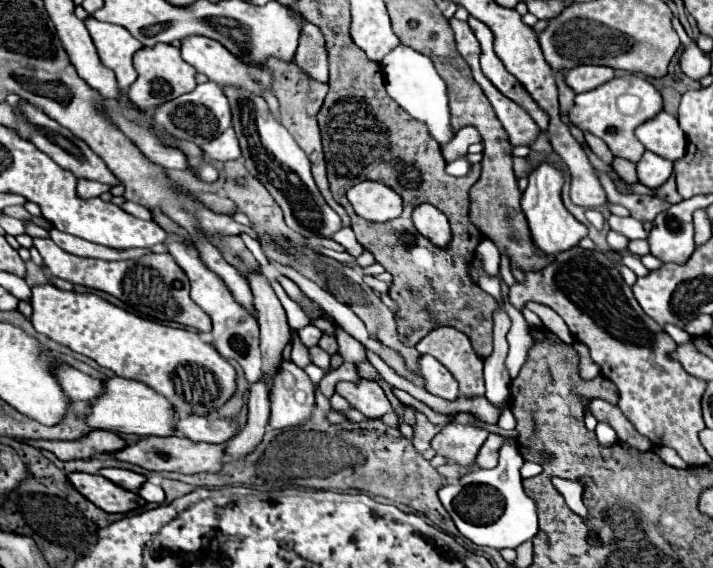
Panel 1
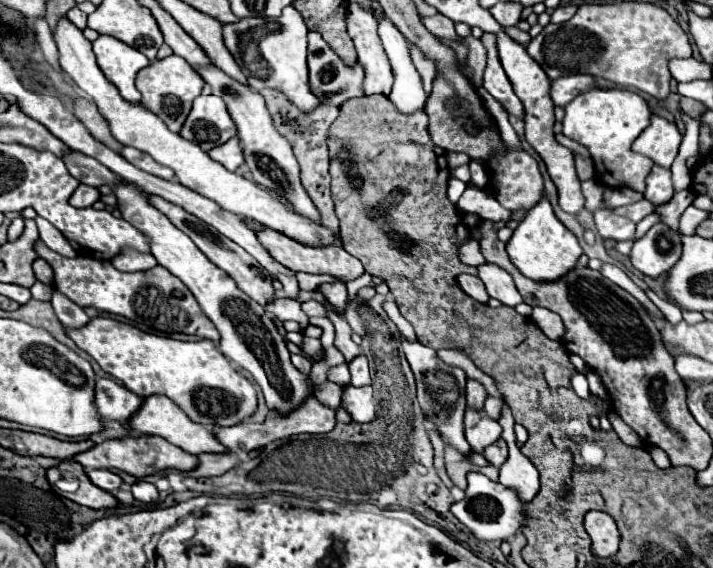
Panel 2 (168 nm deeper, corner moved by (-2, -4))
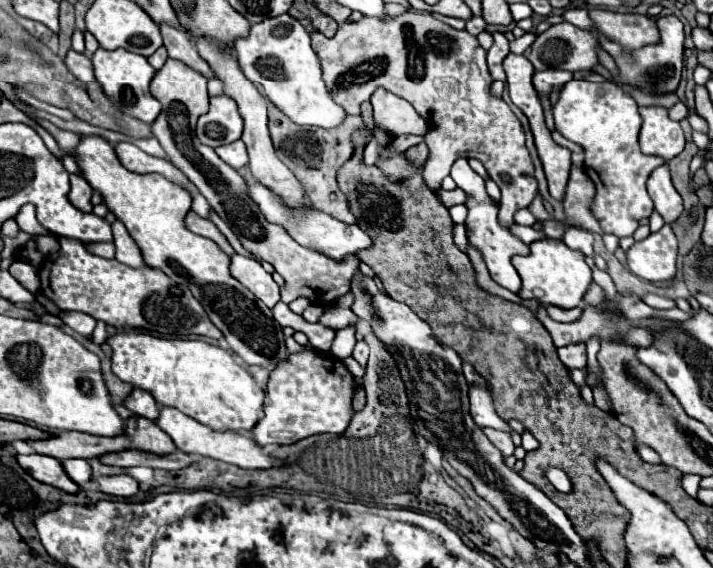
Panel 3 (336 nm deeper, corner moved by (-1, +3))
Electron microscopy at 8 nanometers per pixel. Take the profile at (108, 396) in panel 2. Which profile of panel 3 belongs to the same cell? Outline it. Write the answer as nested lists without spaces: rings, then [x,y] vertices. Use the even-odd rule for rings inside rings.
[[[138,388],[128,396],[126,408],[128,408],[130,412],[138,414],[138,416],[144,416],[144,418],[152,420],[152,422],[154,422],[154,420],[158,418],[158,414],[160,414],[160,406],[158,406],[158,402],[152,398],[152,394],[148,394],[148,392],[144,392],[144,390],[138,390]]]

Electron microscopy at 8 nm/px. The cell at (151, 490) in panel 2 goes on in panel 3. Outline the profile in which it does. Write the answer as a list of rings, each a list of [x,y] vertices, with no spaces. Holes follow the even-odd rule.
[[[120,474],[120,476],[92,476],[92,482],[98,484],[100,492],[110,494],[110,496],[134,496],[138,492],[138,482],[134,478],[130,478],[128,474]]]

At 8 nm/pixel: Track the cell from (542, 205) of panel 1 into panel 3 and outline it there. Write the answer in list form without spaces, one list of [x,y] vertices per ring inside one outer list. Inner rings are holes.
[[[546,238],[530,244],[530,256],[514,256],[514,268],[522,278],[522,288],[518,296],[522,300],[536,300],[544,306],[558,306],[562,310],[576,308],[582,302],[588,286],[592,284],[592,270],[584,262],[584,256],[576,250],[570,250],[564,242]]]

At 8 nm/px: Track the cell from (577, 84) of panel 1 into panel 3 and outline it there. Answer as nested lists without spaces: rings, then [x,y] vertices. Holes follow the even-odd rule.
[[[544,70],[544,72],[534,72],[532,84],[538,94],[550,94],[552,90],[568,84],[572,80],[572,72],[566,70]]]

